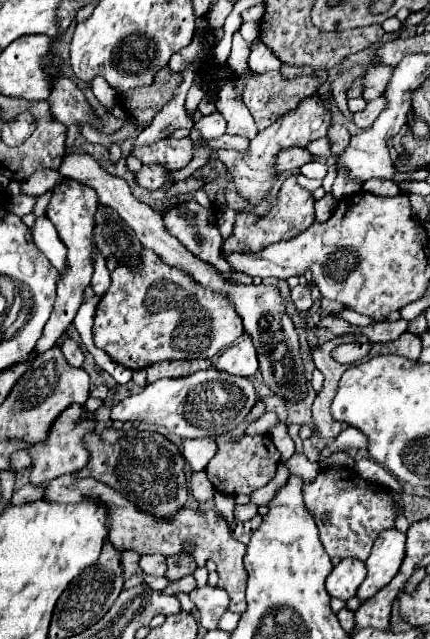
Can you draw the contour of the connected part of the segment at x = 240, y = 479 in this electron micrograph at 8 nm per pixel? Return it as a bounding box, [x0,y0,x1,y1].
[205,403,281,495]

